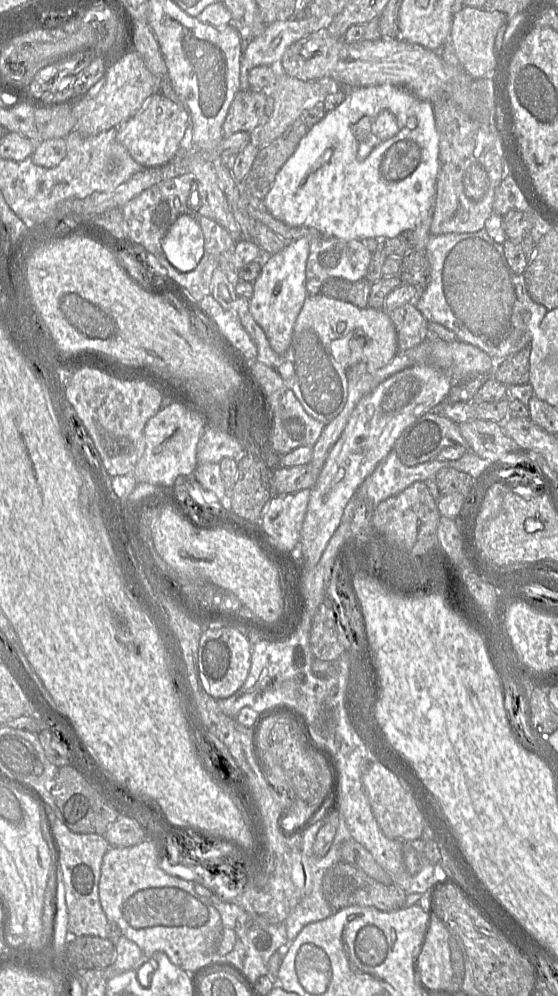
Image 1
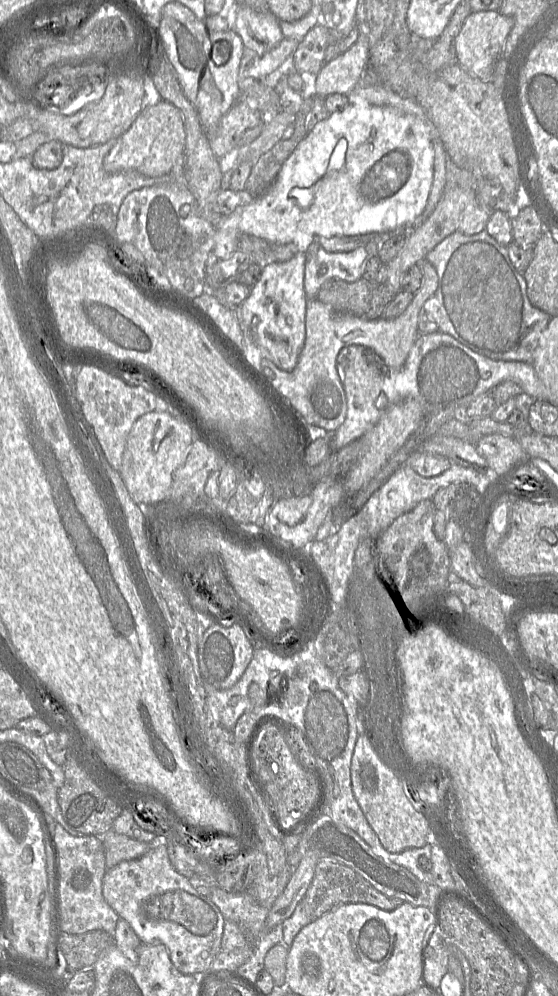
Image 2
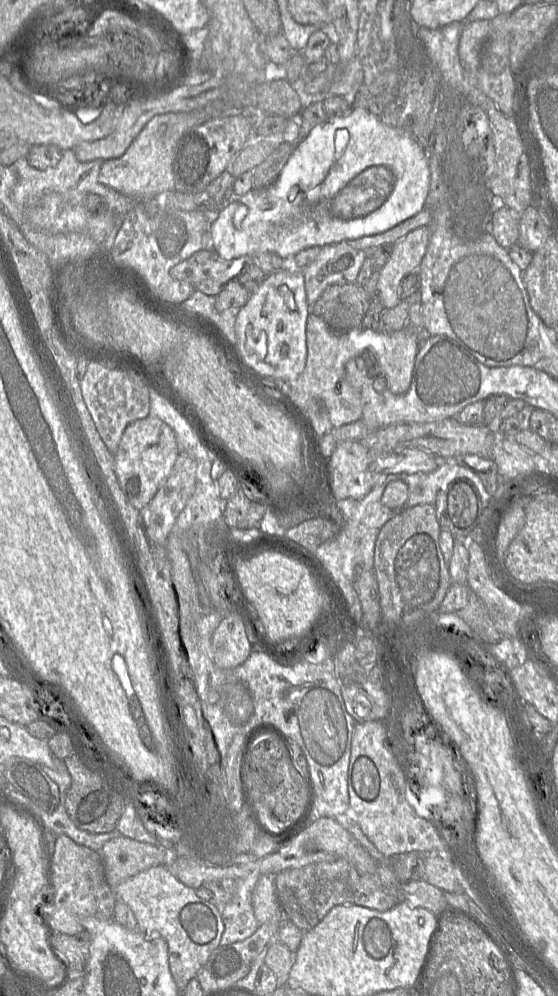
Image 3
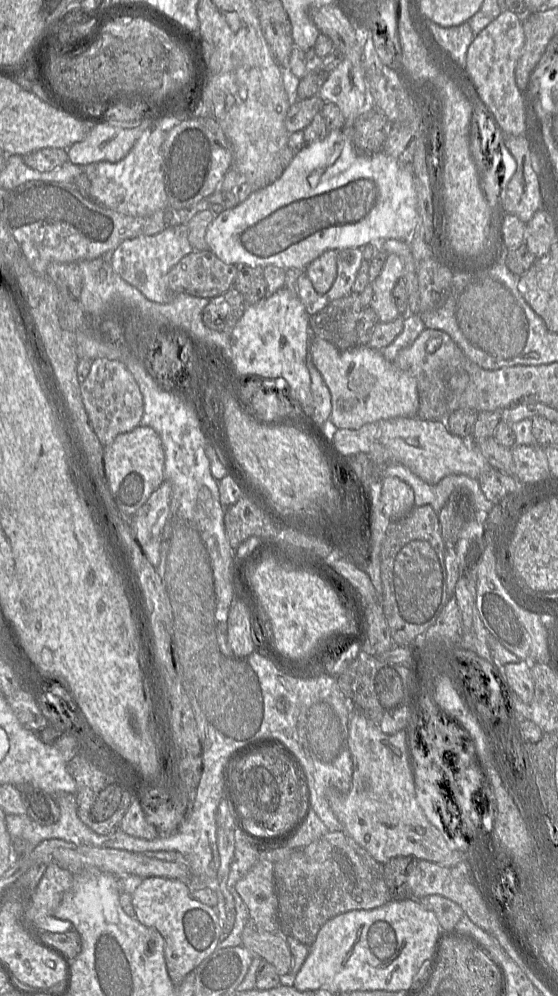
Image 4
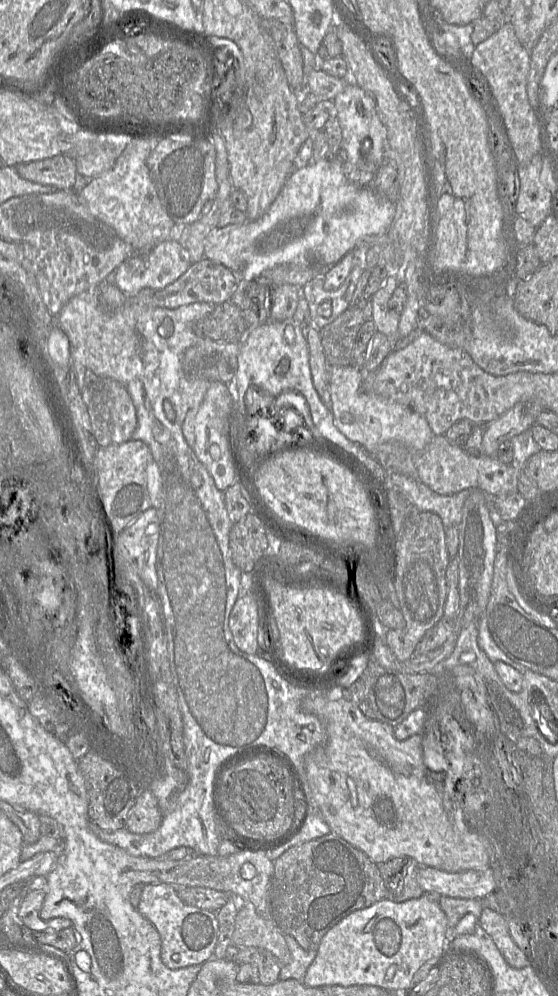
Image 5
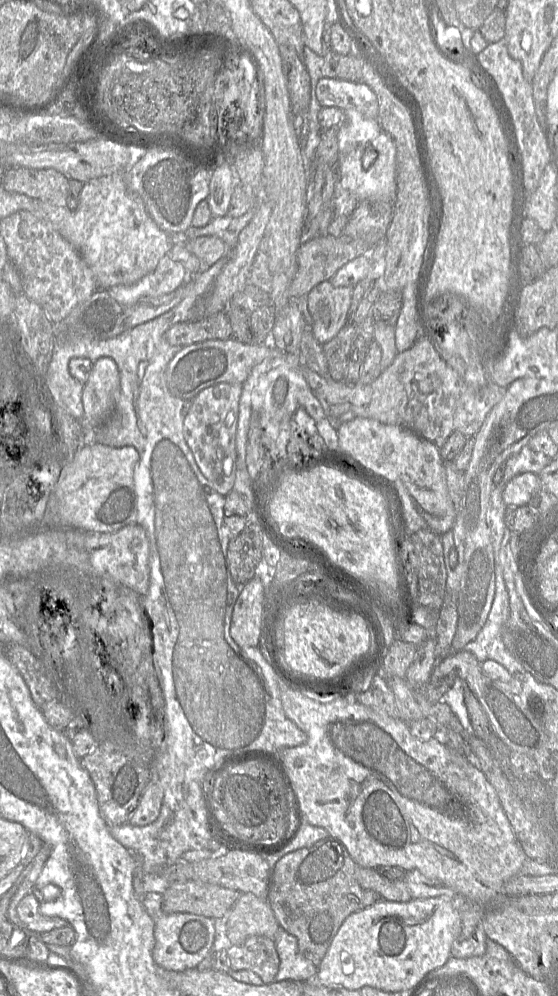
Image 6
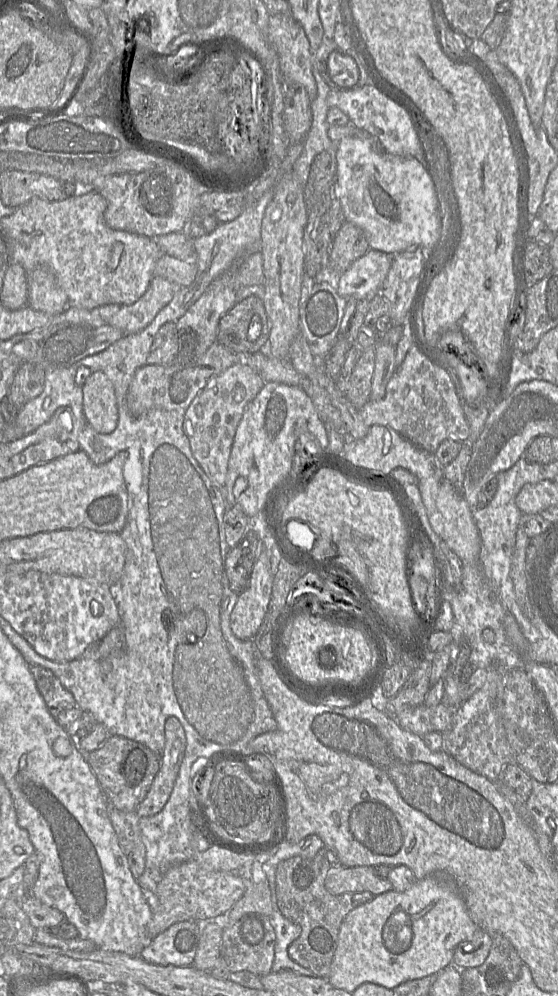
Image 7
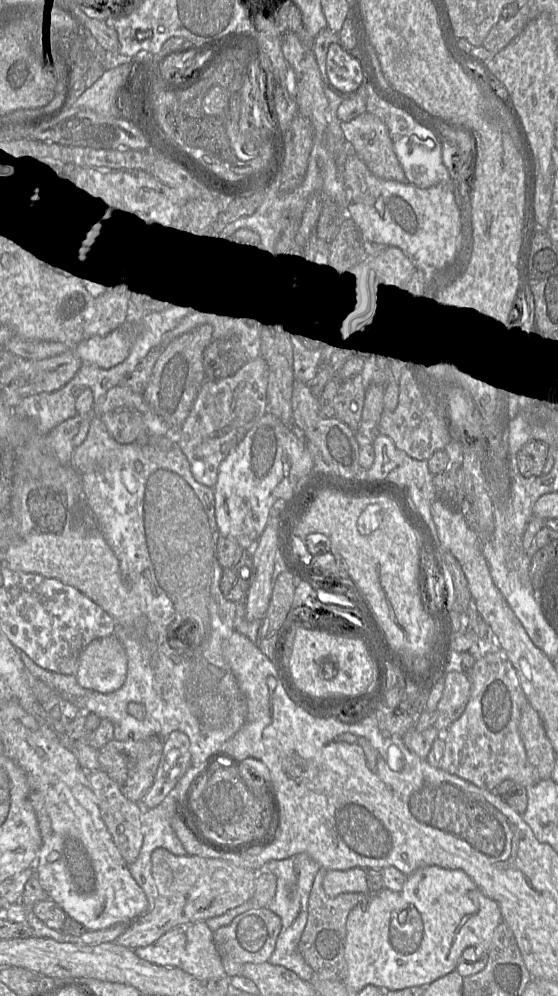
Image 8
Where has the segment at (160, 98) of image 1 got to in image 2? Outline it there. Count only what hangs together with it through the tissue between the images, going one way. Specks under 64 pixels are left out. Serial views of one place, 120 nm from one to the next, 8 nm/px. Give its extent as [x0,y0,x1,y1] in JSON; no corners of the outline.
[103,99,186,177]

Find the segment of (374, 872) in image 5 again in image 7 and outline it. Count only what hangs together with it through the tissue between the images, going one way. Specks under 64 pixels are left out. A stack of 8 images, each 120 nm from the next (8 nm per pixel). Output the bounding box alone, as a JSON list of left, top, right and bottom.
[275,847,373,978]

